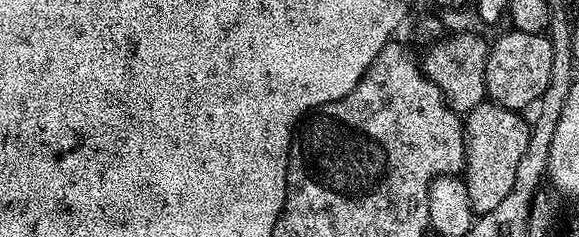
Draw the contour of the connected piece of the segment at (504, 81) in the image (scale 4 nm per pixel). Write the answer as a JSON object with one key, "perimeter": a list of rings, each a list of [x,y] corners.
{"perimeter":[[[507,31],[495,42],[491,42],[488,51],[488,62],[486,63],[486,87],[488,88],[488,97],[495,101],[497,105],[524,111],[524,108],[535,106],[536,100],[546,91],[550,83],[550,67],[554,64],[554,47],[552,40],[544,33],[518,33]]]}

